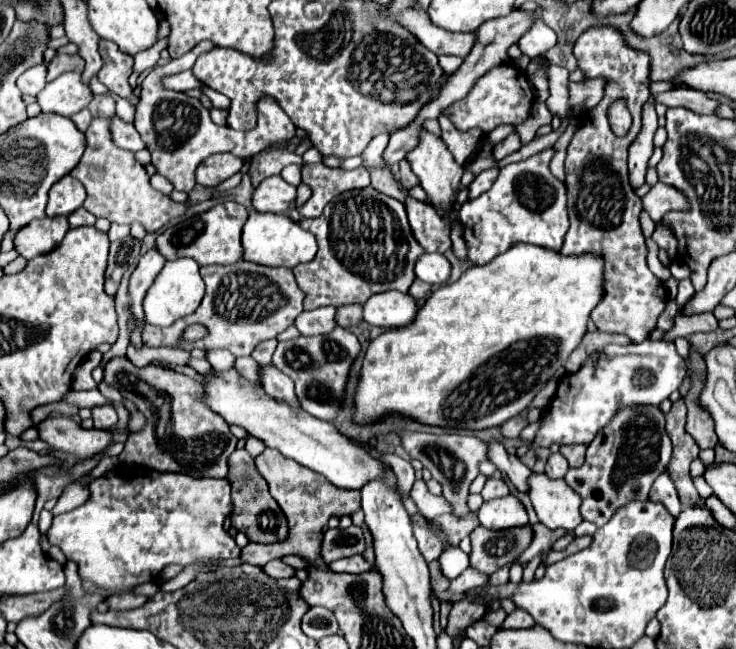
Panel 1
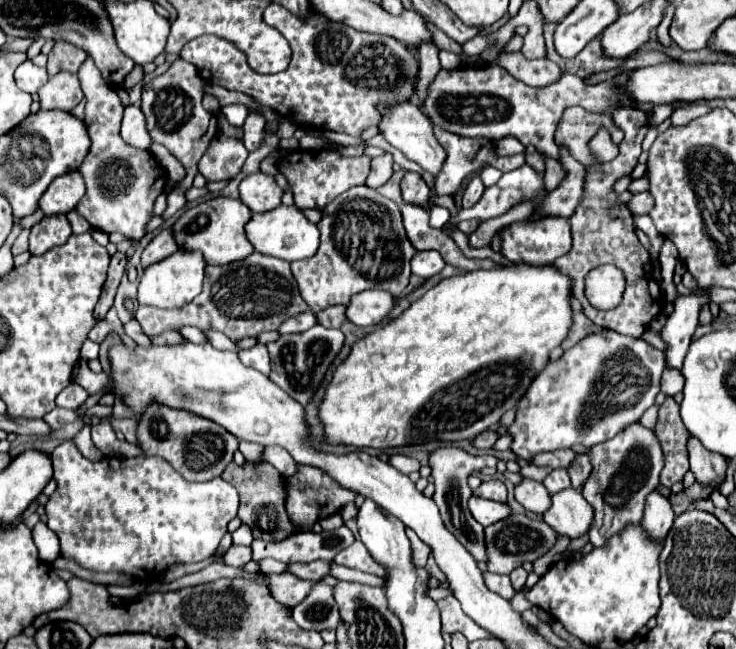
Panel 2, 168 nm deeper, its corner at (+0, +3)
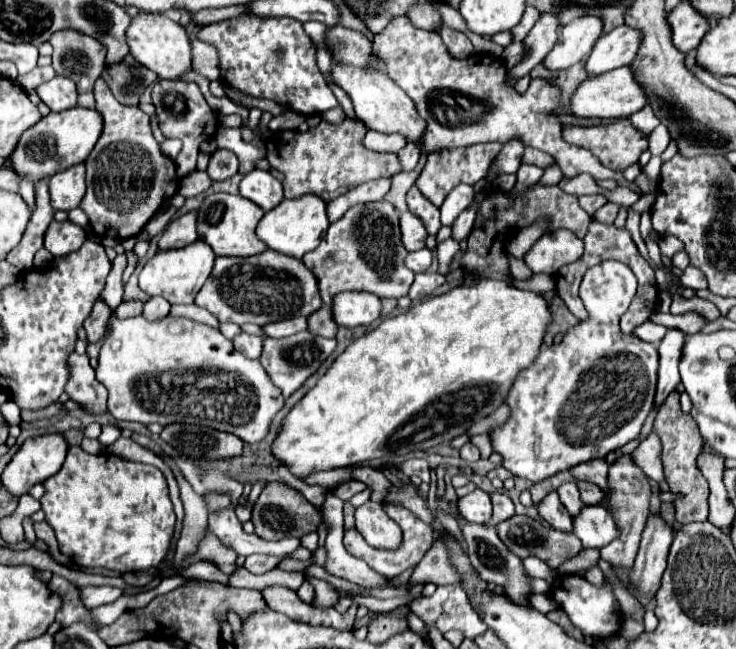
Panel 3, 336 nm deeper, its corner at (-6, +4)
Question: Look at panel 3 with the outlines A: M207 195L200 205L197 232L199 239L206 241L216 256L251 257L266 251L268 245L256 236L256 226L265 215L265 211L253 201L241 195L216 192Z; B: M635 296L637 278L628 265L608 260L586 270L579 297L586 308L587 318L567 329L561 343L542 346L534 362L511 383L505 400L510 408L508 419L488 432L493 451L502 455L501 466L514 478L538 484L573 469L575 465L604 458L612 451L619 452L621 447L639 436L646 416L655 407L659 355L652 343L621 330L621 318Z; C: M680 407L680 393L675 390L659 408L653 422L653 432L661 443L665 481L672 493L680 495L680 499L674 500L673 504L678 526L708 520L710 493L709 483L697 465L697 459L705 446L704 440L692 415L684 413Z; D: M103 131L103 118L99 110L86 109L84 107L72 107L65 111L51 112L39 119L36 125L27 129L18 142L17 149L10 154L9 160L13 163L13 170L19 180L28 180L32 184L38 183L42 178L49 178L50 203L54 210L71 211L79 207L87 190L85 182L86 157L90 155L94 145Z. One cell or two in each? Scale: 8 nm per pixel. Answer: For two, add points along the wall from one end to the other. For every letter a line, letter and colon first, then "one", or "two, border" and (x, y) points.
A: one
B: one
C: one
D: two, border (83, 163), (72, 164), (49, 178)

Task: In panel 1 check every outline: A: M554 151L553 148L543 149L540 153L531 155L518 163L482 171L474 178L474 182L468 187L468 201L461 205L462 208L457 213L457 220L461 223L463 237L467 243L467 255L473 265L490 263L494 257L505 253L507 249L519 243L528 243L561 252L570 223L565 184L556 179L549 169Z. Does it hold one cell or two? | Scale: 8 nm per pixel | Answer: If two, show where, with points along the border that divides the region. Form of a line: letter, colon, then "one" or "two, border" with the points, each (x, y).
A: two, border (499, 168), (491, 186), (476, 198), (468, 200)

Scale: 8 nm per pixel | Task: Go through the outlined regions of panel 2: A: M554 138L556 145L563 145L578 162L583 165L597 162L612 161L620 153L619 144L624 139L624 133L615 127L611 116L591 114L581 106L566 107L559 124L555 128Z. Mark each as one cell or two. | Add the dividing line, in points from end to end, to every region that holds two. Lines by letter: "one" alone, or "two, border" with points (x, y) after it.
A: two, border (618, 145), (611, 140), (609, 133), (602, 126), (587, 144), (590, 153), (598, 161)

